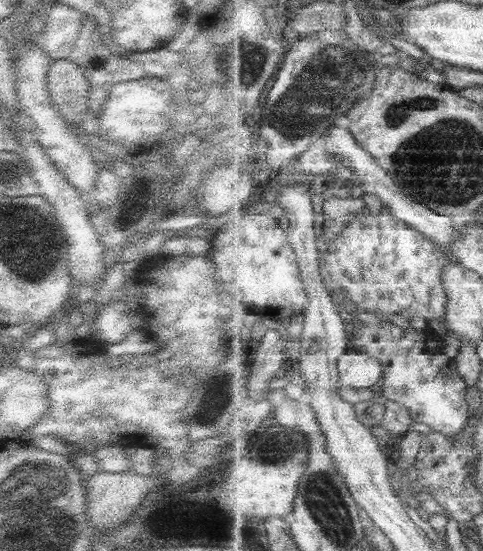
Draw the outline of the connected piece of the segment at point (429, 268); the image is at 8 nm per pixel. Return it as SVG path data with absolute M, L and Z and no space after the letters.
M385 207L382 209L381 214L378 216L373 216L368 213L365 216L360 217L352 221L348 227L338 234L338 242L336 240L332 243L334 246L330 248L330 254L322 258L322 274L327 288L330 288L334 292L333 297L336 302L341 302L344 307L344 296L349 298L358 308L357 312L372 312L382 317L398 317L400 314L408 316L408 318L414 318L414 316L420 316L426 318L429 322L434 319L445 318L446 311L449 306L449 295L445 289L445 270L449 268L450 265L454 264L456 261L444 247L439 246L436 242L433 241L428 235L422 234L422 231L416 230L413 227L409 226L408 222L404 222L399 218L396 218L396 215L392 212L391 208Z

